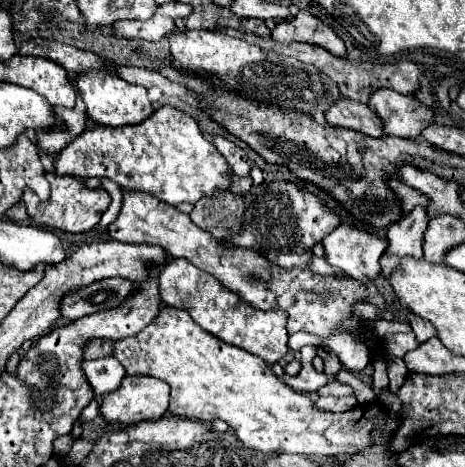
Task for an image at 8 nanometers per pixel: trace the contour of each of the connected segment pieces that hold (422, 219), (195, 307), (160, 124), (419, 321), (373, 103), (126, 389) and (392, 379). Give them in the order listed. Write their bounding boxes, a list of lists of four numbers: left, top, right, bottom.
[[380,206,426,278],[158,258,288,364],[56,106,234,206],[408,314,436,344],[370,88,434,138],[100,376,168,426],[387,358,408,394]]

